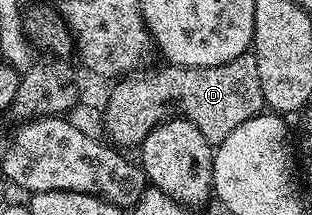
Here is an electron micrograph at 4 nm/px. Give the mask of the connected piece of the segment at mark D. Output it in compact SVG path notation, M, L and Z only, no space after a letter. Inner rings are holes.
M246 54L237 58L232 58L229 64L217 66L203 66L202 68L186 68L164 66L158 72L147 72L142 74L129 74L118 79L117 84L109 92L109 97L103 103L105 136L118 149L130 150L140 146L147 134L155 130L159 124L167 118L180 118L189 120L207 138L210 144L216 146L222 144L231 134L231 130L243 126L251 118L262 115L265 108L263 98L263 86L259 86L259 70L255 66L255 58L252 54Z

